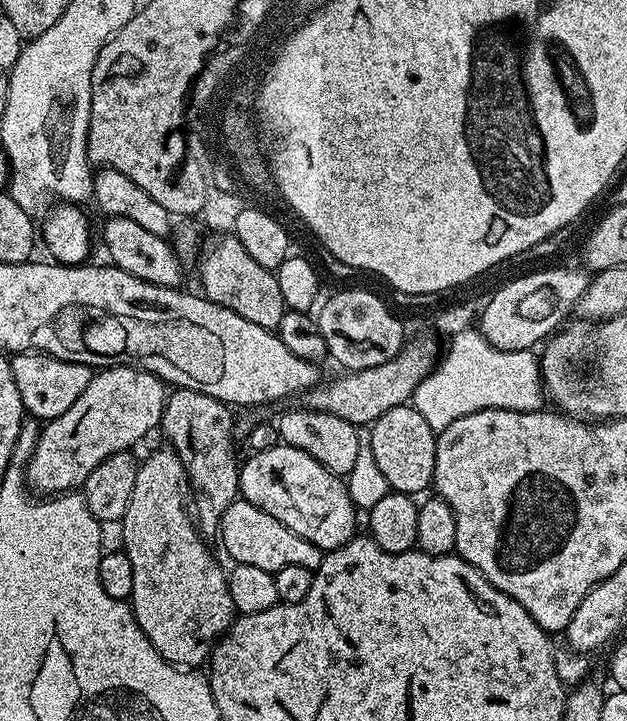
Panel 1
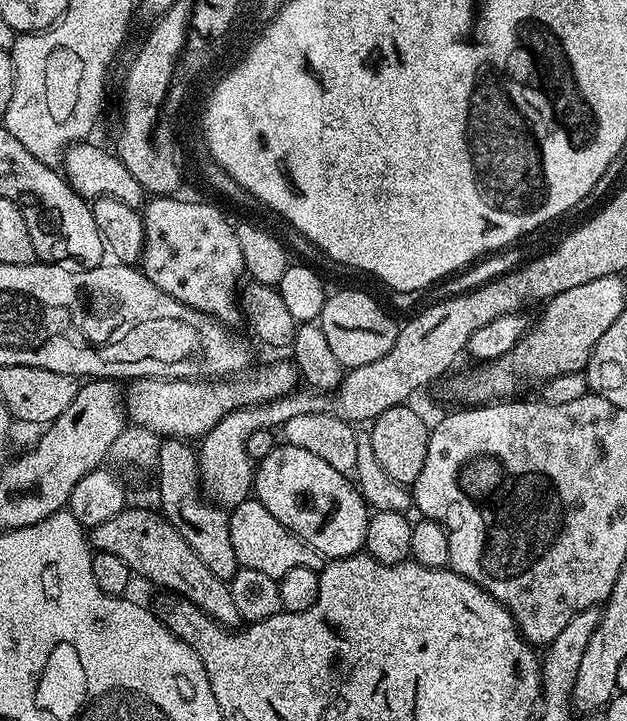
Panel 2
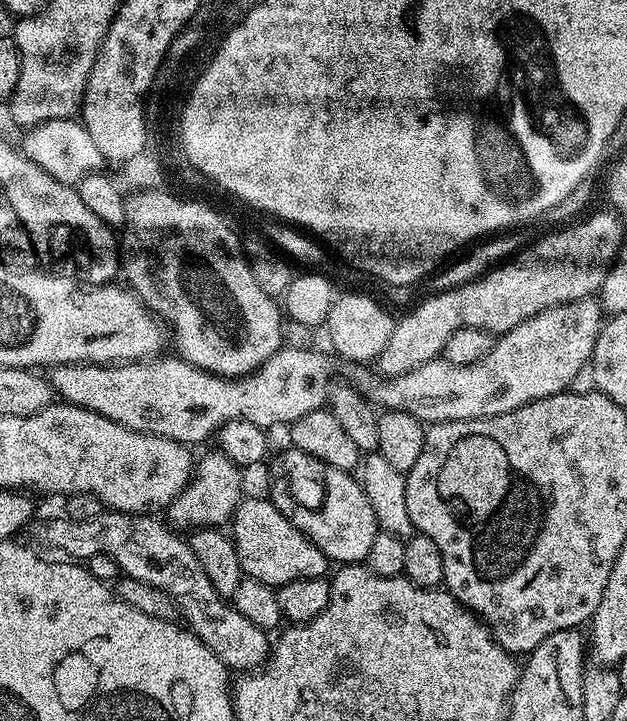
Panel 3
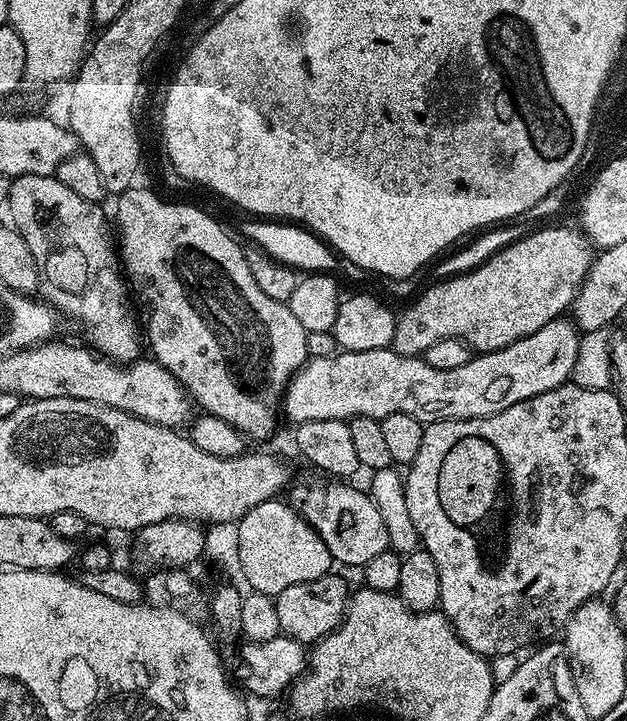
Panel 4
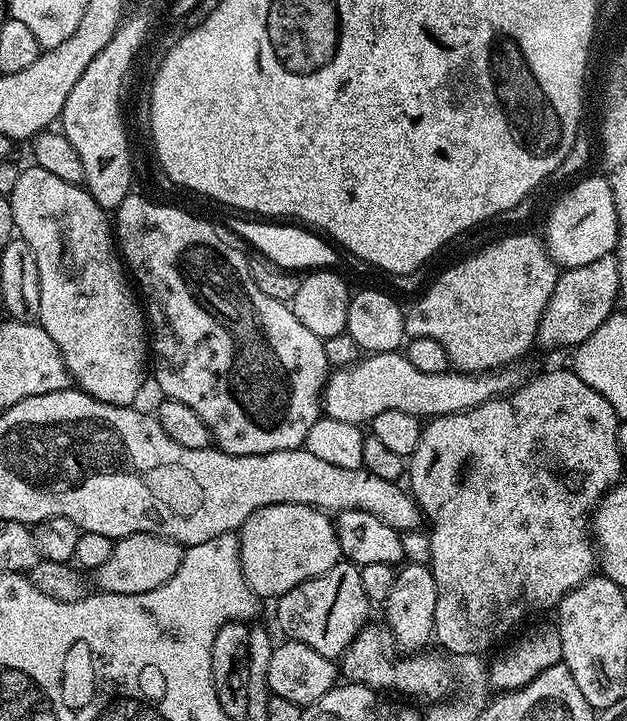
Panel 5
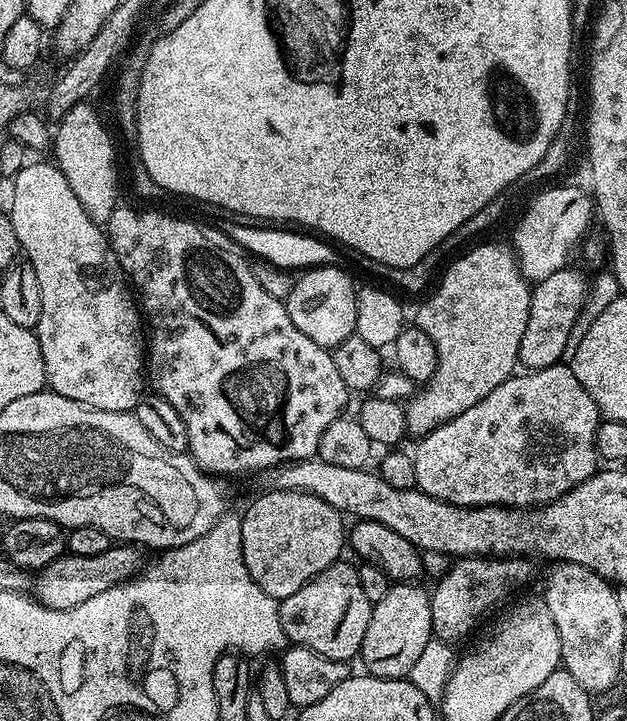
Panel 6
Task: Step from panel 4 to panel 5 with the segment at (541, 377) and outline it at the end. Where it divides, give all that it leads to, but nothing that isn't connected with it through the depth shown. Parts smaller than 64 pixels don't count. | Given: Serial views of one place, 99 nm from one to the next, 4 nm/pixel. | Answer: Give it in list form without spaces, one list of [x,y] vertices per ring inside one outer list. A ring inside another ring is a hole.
[[[403,351],[373,352],[349,368],[335,369],[329,375],[322,397],[323,415],[342,422],[367,425],[386,410],[403,410],[421,418],[449,416],[465,412],[495,396],[506,396],[522,383],[519,367],[501,366],[491,372],[458,372],[425,374],[408,361]]]

